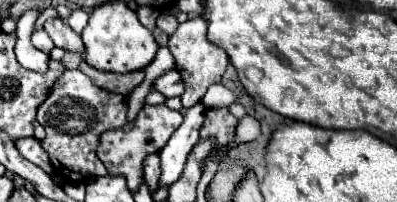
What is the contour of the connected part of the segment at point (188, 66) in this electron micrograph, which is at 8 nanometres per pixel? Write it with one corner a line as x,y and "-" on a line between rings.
196,16
196,18
192,18
192,20
180,24
180,26
176,28
176,32
170,34
168,48
170,48
170,52
172,52
174,60
176,60
176,68
182,72
184,84
186,84
186,92
182,94
182,104
184,104
184,108
190,108
190,106
194,106
196,102
200,102
202,96
206,94
208,86
220,82
220,78
224,76
226,66
228,66
228,62
230,62
230,60
228,60
228,54
226,54
222,48
218,48
216,44
208,42
208,38
206,38
206,28
208,28
206,18
204,18
204,16

